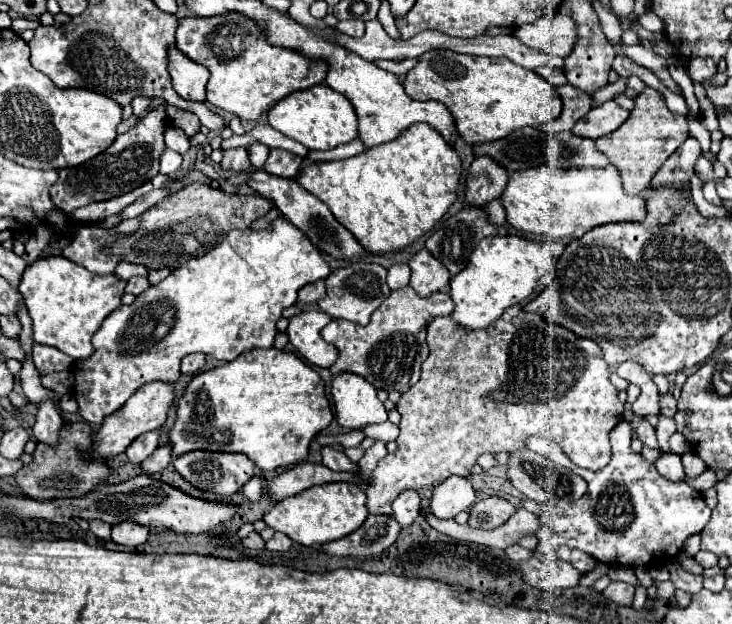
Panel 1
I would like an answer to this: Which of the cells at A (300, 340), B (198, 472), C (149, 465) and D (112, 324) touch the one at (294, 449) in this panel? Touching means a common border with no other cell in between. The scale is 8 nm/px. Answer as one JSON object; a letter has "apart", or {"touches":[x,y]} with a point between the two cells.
{"A":{"touches":[303,359]},"B":{"touches":[222,451]},"C":{"touches":[170,449]},"D":{"touches":[247,350]}}

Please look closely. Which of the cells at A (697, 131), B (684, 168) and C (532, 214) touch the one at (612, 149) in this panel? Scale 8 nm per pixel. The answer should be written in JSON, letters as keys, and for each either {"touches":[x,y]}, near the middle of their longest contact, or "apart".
{"A":{"touches":[688,125]},"B":{"touches":[667,159]},"C":{"touches":[621,182]}}

